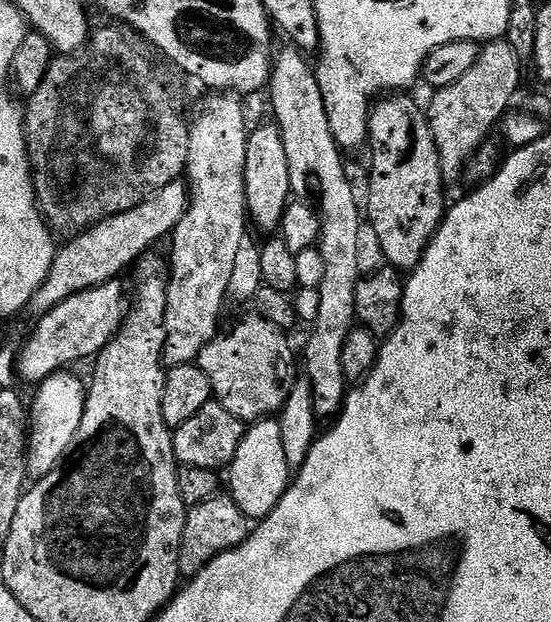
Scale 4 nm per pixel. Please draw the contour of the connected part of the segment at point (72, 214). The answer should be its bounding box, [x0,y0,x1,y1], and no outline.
[23,27,191,237]

